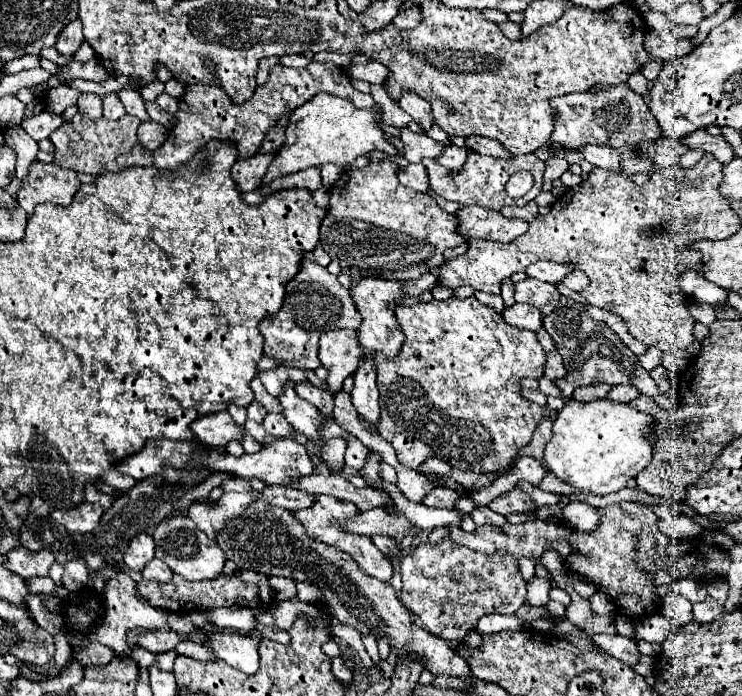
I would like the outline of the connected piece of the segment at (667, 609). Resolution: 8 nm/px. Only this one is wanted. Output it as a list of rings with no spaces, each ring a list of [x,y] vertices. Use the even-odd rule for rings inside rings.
[[[669,593],[663,597],[663,603],[661,603],[661,611],[673,619],[677,625],[685,625],[693,619],[693,613],[691,613],[691,603],[679,595],[679,593]]]

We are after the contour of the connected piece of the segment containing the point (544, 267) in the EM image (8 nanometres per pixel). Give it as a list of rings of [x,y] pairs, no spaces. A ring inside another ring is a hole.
[[[537,261],[527,267],[529,277],[535,277],[535,279],[547,281],[547,283],[559,283],[567,273],[569,273],[567,265],[559,265],[559,263],[551,263],[551,261]]]

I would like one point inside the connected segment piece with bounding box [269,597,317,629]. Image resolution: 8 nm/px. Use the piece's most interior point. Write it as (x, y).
(284, 612)

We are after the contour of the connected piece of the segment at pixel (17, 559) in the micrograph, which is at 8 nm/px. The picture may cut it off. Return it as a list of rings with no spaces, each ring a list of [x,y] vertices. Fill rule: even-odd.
[[[17,547],[7,553],[7,563],[5,567],[23,577],[23,579],[33,579],[33,577],[43,577],[49,575],[49,567],[55,563],[53,553],[49,551],[29,551],[27,547]]]

